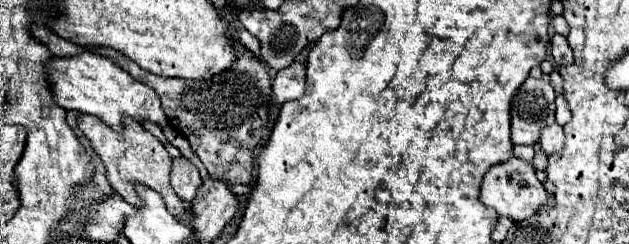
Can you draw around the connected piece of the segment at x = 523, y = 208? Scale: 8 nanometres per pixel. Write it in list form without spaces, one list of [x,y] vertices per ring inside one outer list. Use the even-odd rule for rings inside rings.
[[[512,157],[508,161],[492,165],[488,169],[488,173],[482,179],[482,187],[480,187],[480,201],[484,205],[492,207],[498,215],[504,215],[514,221],[524,221],[548,203],[548,193],[546,193],[544,185],[538,181],[534,167],[524,159]]]

